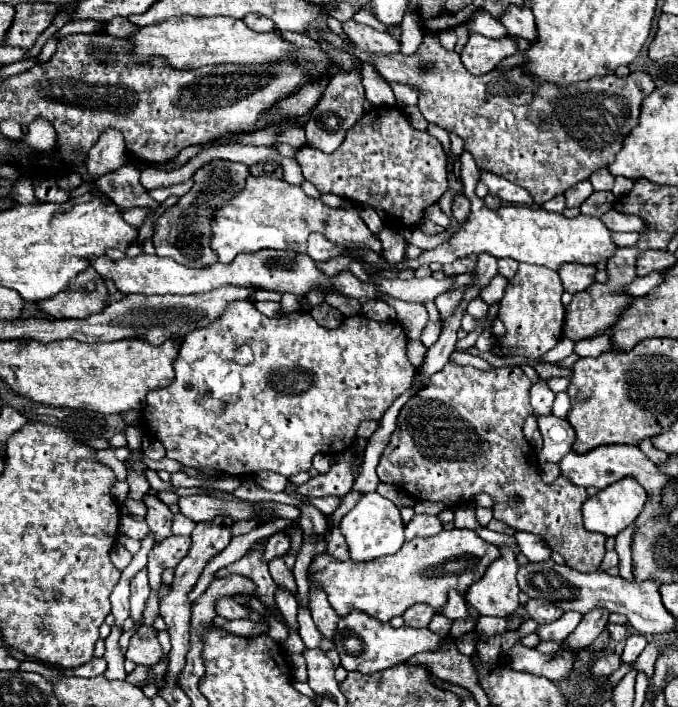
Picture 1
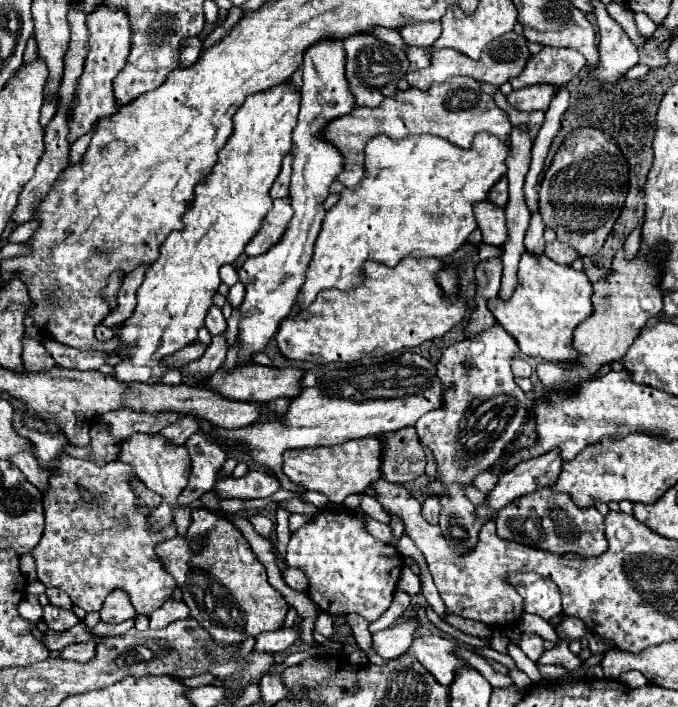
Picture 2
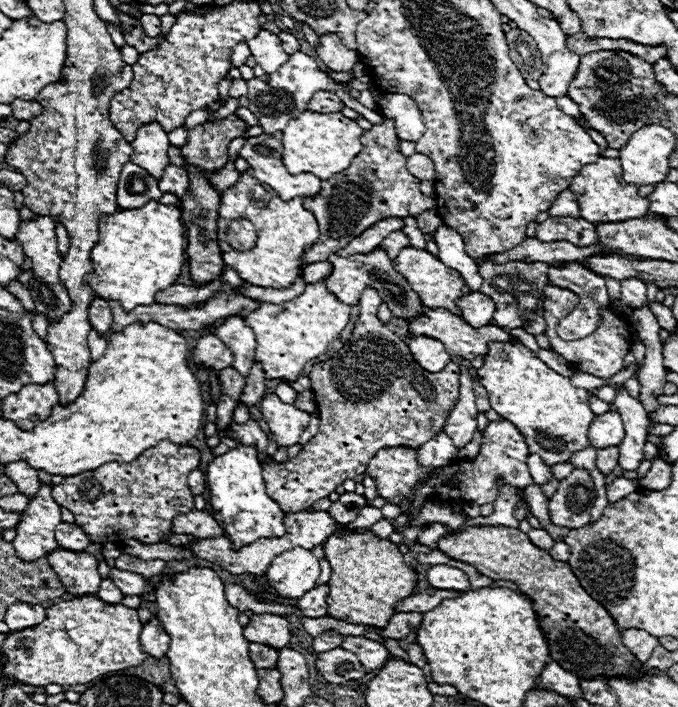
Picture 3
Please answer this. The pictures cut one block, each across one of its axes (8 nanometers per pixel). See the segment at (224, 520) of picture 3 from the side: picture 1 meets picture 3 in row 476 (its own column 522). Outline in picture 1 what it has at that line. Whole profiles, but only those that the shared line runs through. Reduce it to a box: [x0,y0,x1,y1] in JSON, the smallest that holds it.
[396,152,616,270]

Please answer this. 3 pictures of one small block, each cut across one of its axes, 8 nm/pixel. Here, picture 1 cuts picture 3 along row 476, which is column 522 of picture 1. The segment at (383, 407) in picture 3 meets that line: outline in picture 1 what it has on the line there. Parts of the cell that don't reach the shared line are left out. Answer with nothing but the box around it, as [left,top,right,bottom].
[498,264,564,362]

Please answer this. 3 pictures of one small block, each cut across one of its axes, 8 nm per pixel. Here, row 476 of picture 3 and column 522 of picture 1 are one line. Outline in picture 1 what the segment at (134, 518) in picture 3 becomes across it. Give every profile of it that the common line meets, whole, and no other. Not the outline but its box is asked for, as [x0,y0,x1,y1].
[320,30,654,206]

